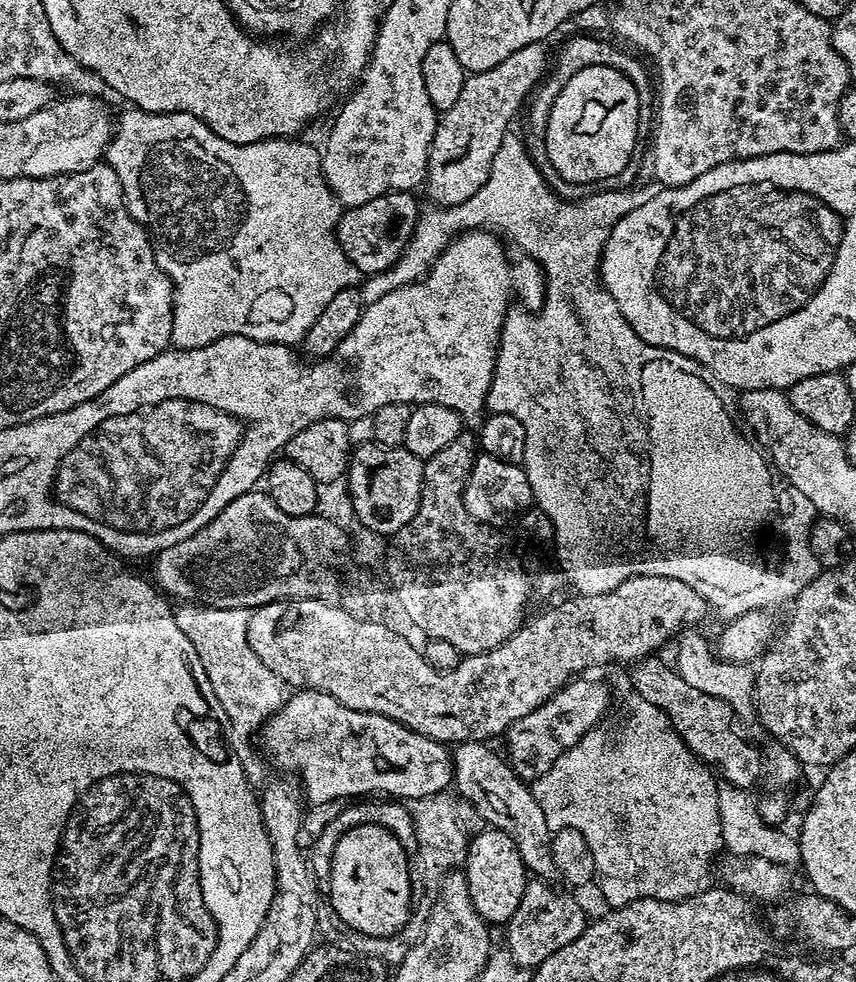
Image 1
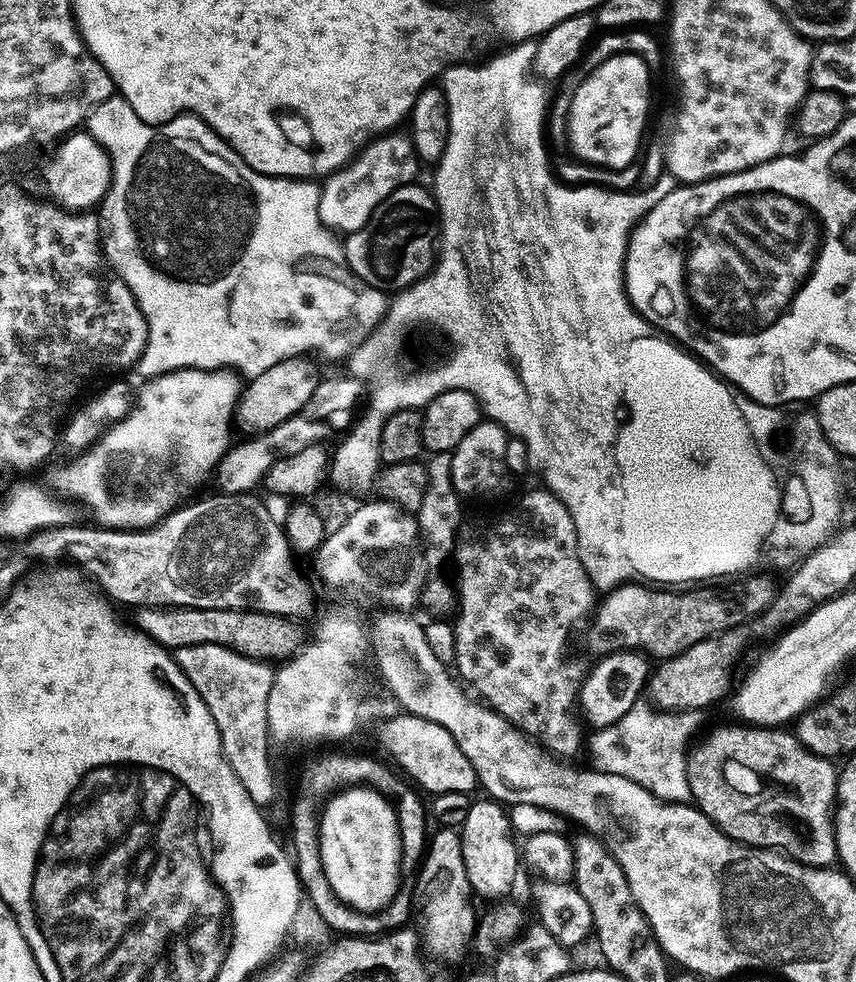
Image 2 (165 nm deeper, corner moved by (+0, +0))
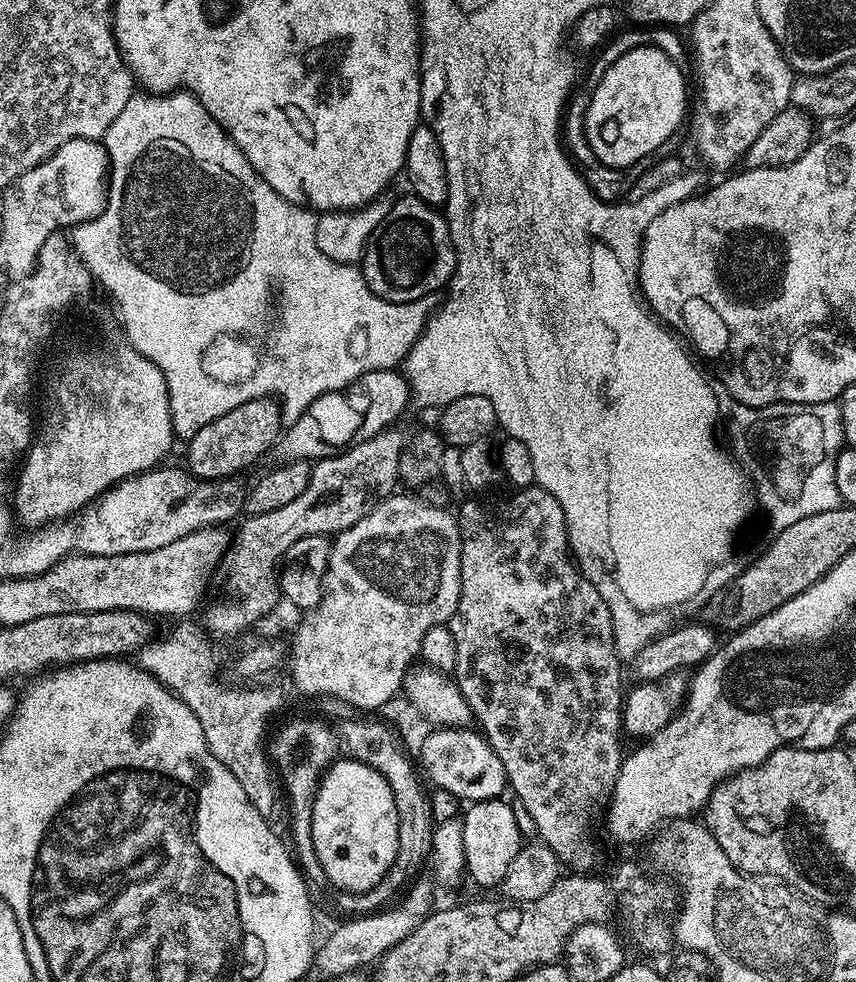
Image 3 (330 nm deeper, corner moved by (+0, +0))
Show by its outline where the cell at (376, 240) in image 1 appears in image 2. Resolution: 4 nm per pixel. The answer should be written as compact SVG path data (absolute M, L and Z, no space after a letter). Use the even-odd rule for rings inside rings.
M419 183L403 184L390 198L386 198L370 214L366 226L358 230L347 233L343 237L342 243L346 262L350 270L358 278L362 278L364 283L383 290L388 294L395 294L401 288L409 288L414 282L418 282L427 276L436 263L438 255L438 237L440 235L440 225L438 223L438 213L436 210L436 198L427 187L419 188Z

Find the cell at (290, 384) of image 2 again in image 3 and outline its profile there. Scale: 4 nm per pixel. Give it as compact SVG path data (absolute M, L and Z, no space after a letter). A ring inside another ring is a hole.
M275 399L251 400L230 414L222 414L214 422L202 426L198 434L187 441L187 471L200 480L226 480L239 477L243 468L248 468L263 452L273 451L274 445L282 435L280 405Z

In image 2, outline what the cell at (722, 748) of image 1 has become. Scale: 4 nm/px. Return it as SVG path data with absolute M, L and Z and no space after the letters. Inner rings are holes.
M735 723L714 729L696 749L693 747L687 753L688 785L695 807L739 844L775 850L810 868L835 865L838 860L834 827L837 765L832 765L835 763L831 759L815 756L809 748L803 748L791 731Z

